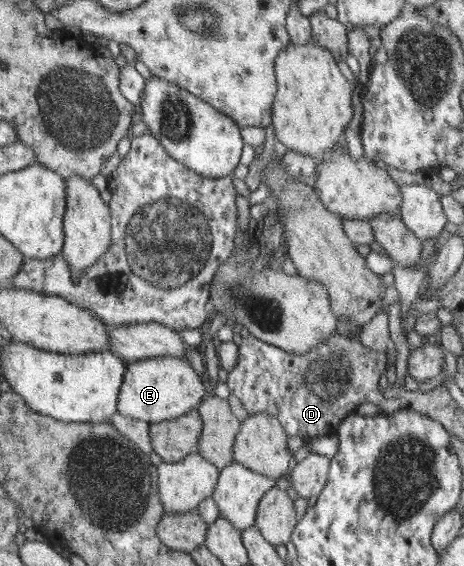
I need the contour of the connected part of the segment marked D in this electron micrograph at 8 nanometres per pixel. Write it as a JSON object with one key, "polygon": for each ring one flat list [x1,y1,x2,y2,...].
{"polygon":[[335,332,334,336,323,340,317,348,307,354,287,352,274,344,250,335,242,339,239,350,239,362,230,372,228,387,232,394,240,399,247,414,269,413,278,417,286,429,288,436,331,436,337,435,340,424,351,415,363,402,372,402,385,413,401,410,401,402,397,398,385,398,377,388,381,376,387,368,387,351,377,352,366,348,359,340]]}

